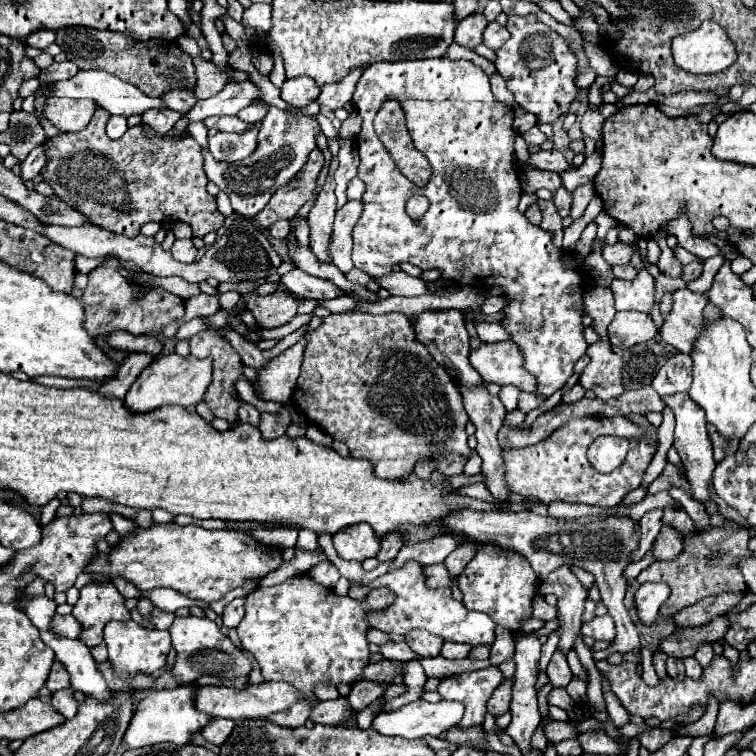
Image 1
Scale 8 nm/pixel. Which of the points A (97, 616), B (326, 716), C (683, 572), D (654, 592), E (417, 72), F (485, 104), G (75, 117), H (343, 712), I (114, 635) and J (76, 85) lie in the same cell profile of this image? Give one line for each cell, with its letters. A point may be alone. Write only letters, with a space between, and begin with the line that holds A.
A
B H
C
D
E F
G
I
J

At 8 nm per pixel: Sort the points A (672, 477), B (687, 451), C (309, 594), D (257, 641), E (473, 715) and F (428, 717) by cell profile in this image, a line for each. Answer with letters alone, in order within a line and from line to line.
A
B
C D
E
F

